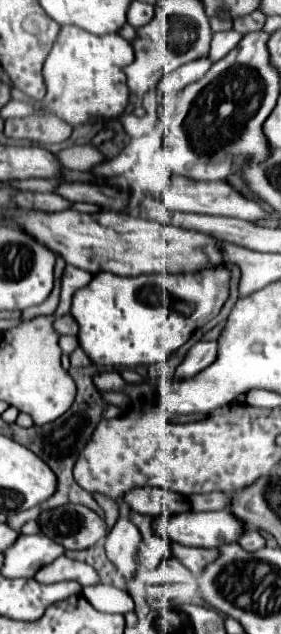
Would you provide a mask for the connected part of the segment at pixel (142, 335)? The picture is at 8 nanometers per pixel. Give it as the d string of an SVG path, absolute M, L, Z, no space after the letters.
M225 266L215 268L215 270L203 270L203 272L199 272L199 274L149 274L149 276L147 276L147 274L141 274L141 276L135 276L135 278L121 278L121 276L115 276L115 274L109 274L109 272L95 274L93 280L91 280L85 288L79 288L79 290L73 294L71 314L73 314L73 318L75 318L77 324L79 324L79 334L77 334L79 348L83 348L83 352L89 356L89 360L91 360L95 366L139 366L139 364L157 364L157 362L163 362L169 352L181 348L181 346L189 340L189 336L195 332L199 320L219 314L221 306L223 306L225 300L227 300L227 294L229 294L229 270L227 270Z

